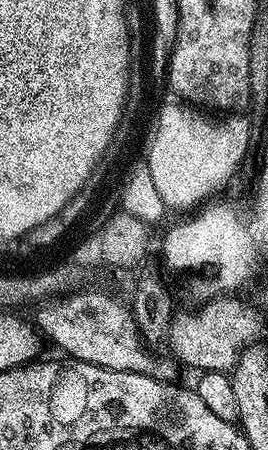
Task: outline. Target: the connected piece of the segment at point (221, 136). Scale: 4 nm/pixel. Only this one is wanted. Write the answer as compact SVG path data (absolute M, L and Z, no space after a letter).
M169 101L169 111L161 115L161 132L155 133L153 142L153 163L150 166L151 176L155 181L159 196L166 208L173 207L177 213L189 213L210 202L229 182L233 174L241 167L245 154L249 151L249 123L241 115L229 115L226 119L212 119L193 107L184 107L184 102Z

